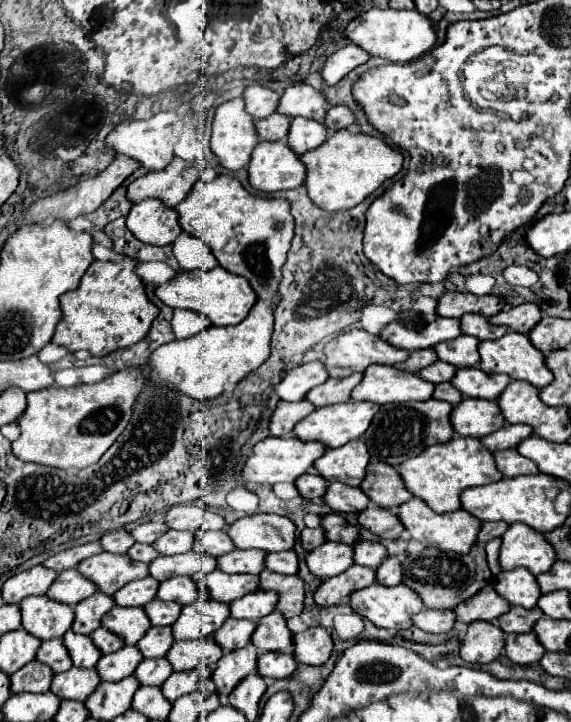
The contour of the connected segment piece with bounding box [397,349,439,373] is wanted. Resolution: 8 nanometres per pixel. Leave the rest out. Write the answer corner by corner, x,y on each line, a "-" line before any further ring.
425,349
425,351
411,351
409,355
411,359
409,361
403,361
397,365
397,369
403,369
403,371
409,371
409,373
417,373
419,369
427,367
429,363
435,363
439,357
435,355
433,349

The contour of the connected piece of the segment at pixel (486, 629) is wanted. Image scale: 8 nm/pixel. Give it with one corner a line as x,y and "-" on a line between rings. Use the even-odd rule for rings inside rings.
475,621
469,625
461,645
461,657
467,663
485,665
499,659
505,645
505,633
499,625
489,621

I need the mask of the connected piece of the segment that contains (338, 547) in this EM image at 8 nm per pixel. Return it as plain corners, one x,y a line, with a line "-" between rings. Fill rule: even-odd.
327,541
307,555
307,567
321,579
335,577
347,571
353,563
353,547
335,541

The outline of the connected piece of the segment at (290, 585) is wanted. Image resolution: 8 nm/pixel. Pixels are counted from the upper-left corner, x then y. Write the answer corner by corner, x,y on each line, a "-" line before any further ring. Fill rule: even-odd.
269,569
261,571
261,589
279,593
279,611
289,619
293,615
301,615
305,601
305,581
299,575
281,575

